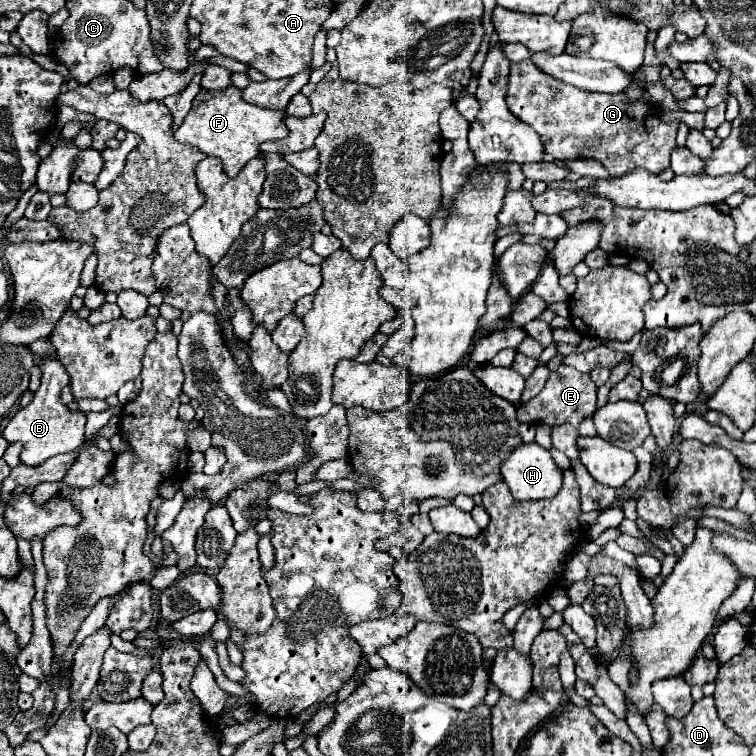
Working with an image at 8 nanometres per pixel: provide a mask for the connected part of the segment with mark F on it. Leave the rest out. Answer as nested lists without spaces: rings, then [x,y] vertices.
[[[229,86],[227,90],[221,92],[201,90],[193,100],[193,108],[189,110],[183,124],[173,136],[181,144],[195,146],[203,154],[219,158],[223,162],[225,174],[235,178],[251,158],[259,156],[261,142],[279,140],[287,136],[287,126],[283,126],[283,116],[285,114],[279,110],[267,110],[243,102],[241,90],[235,86]]]

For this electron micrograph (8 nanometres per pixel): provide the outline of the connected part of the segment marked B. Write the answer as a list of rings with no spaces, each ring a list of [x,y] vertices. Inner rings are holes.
[[[45,358],[41,362],[41,370],[43,370],[41,388],[35,392],[35,398],[31,400],[31,404],[21,408],[3,430],[3,438],[7,442],[23,444],[21,462],[27,466],[37,466],[51,456],[57,456],[63,452],[73,452],[85,442],[87,416],[83,412],[69,410],[69,406],[65,406],[61,402],[61,388],[69,384],[67,370],[63,370],[59,360],[51,360],[51,358]]]

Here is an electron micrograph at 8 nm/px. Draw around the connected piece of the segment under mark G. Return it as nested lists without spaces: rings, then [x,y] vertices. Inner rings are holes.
[[[531,60],[511,64],[507,106],[521,122],[529,124],[539,134],[547,154],[551,154],[557,160],[579,160],[579,158],[597,160],[605,166],[605,170],[611,176],[625,174],[631,168],[643,168],[651,174],[659,174],[661,170],[669,168],[669,156],[677,146],[675,136],[679,122],[665,122],[645,98],[631,100],[627,96],[627,90],[621,90],[617,94],[581,90],[543,74]]]

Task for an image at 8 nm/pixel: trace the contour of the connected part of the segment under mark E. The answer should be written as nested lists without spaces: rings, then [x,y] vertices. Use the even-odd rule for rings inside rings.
[[[559,366],[547,380],[545,388],[531,400],[521,402],[517,406],[517,418],[519,422],[525,424],[545,424],[545,426],[561,426],[561,424],[571,424],[575,428],[579,428],[579,424],[593,416],[593,412],[597,410],[597,386],[593,384],[589,374],[583,374],[579,370],[575,370],[573,366]]]

